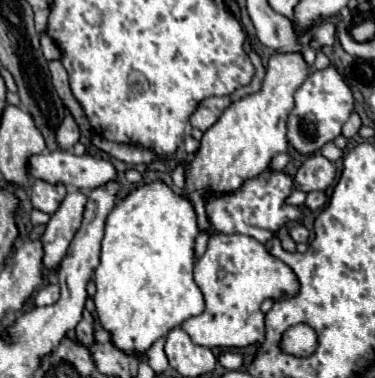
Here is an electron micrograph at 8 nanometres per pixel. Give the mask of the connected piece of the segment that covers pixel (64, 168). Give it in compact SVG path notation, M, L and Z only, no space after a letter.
M56 150L30 158L32 178L46 182L62 182L66 186L76 186L82 192L104 186L112 180L118 180L118 172L110 160L94 156L76 156L66 150Z

